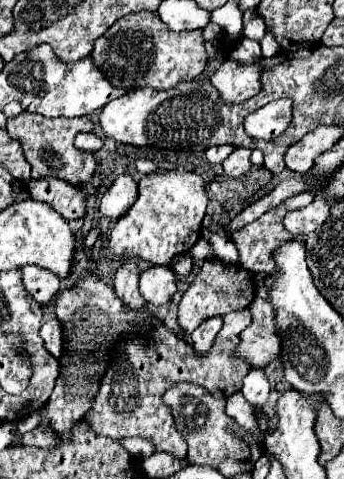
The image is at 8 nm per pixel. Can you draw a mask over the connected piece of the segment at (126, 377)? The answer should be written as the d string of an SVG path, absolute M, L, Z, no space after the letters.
M249 309L227 313L213 347L207 353L199 355L189 343L175 337L161 323L161 319L149 315L149 331L143 331L143 335L141 331L133 333L133 337L129 337L109 361L109 367L99 385L99 393L97 397L93 397L91 409L85 415L91 431L109 439L133 435L143 437L155 445L155 451L165 451L177 459L183 459L187 455L187 443L177 433L169 407L161 403L161 391L165 391L165 387L173 383L191 381L221 399L237 393L241 389L243 377L249 371L249 365L233 355L233 347L239 343L239 333L247 327L249 319Z

